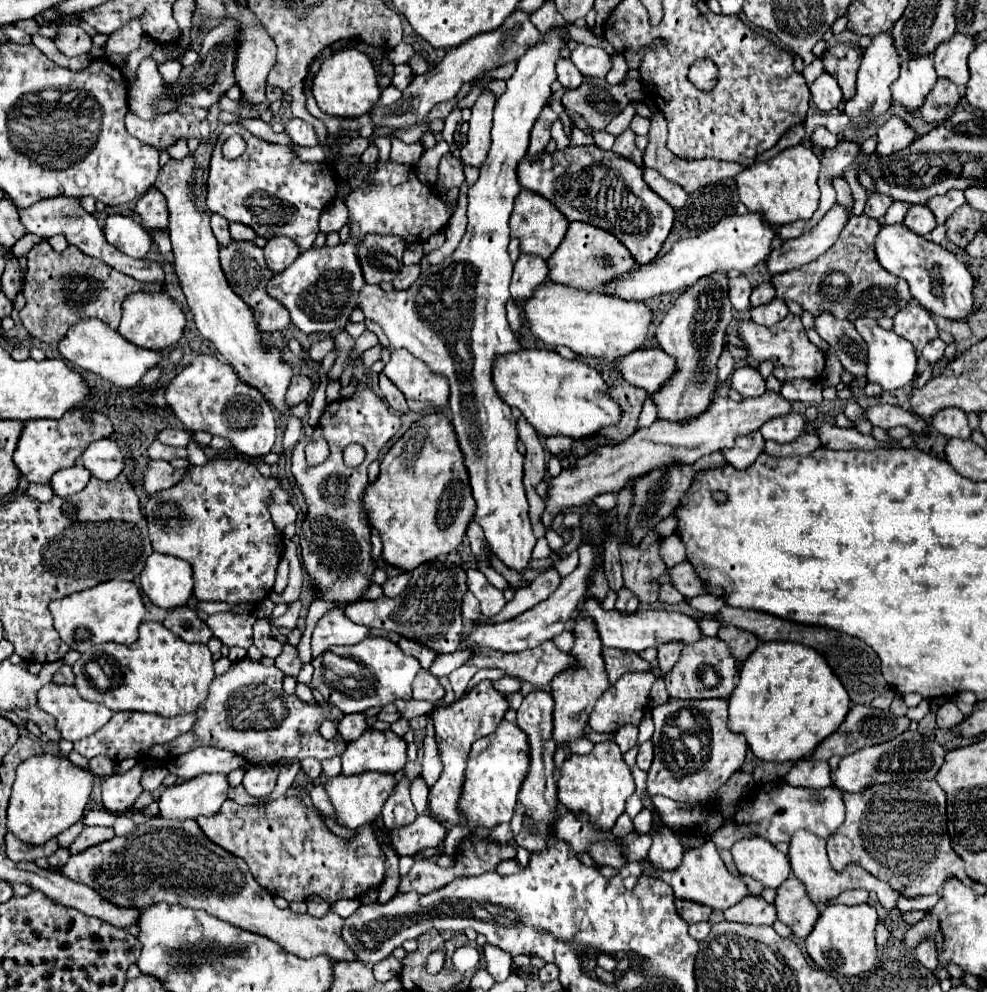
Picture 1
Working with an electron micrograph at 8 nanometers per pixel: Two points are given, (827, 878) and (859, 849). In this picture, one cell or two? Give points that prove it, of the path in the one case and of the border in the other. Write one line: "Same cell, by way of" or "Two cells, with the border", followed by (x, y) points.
Two cells, with the border (827, 841), (828, 858), (835, 871), (841, 872), (843, 867), (854, 863), (861, 869), (871, 872), (871, 875), (886, 881), (901, 895)

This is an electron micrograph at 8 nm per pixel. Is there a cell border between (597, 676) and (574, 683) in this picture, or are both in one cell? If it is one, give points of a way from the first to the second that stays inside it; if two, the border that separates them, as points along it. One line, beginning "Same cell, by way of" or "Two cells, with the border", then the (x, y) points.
Same cell, by way of (587, 681)

